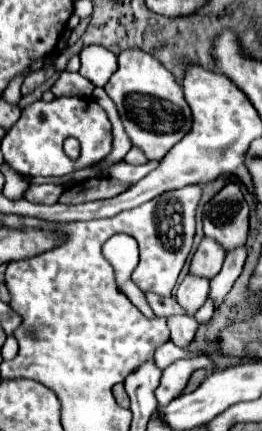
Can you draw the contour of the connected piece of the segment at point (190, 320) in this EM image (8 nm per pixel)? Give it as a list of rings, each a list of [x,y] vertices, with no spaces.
[[[180,314],[180,316],[168,316],[166,324],[170,328],[170,338],[176,346],[186,348],[190,344],[190,340],[194,338],[194,332],[198,328],[198,322],[194,316],[188,314]]]

